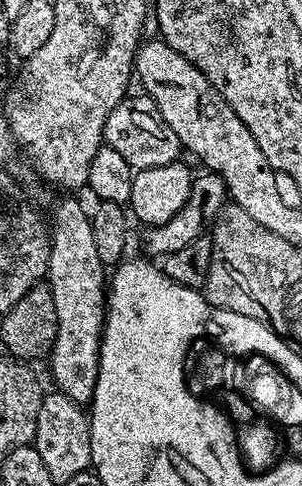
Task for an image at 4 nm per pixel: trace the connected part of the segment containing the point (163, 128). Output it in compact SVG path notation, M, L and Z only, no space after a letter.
M145 95L137 96L123 97L122 102L108 115L102 132L105 144L120 151L120 155L124 155L126 162L135 171L148 167L164 167L168 163L179 160L183 147L176 131L172 131L172 127L164 123L152 98Z

